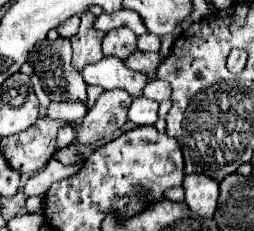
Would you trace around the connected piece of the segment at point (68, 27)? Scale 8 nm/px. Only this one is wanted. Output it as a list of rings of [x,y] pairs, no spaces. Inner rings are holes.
[[[70,16],[64,24],[60,24],[56,30],[62,38],[72,38],[76,32],[78,32],[78,26],[80,26],[80,18],[78,16]]]

